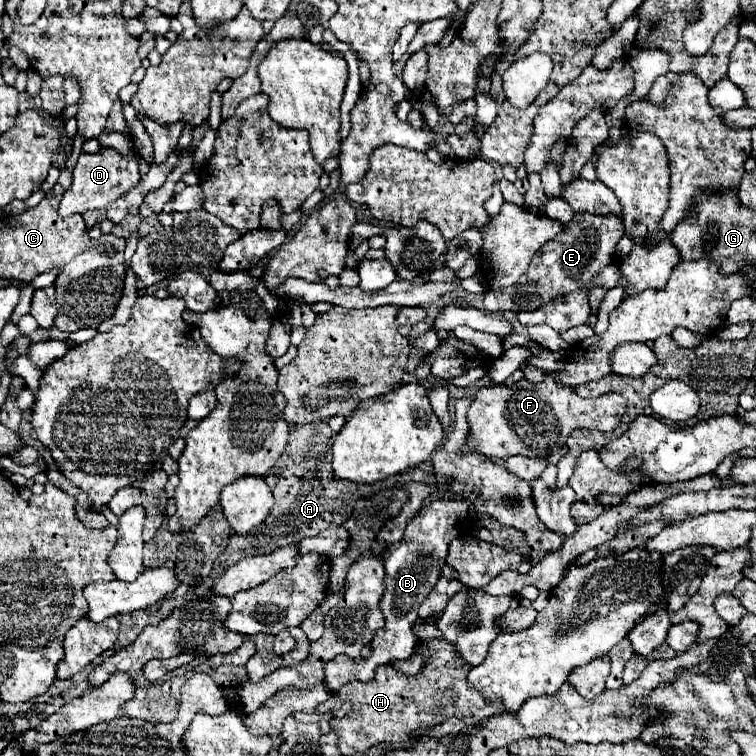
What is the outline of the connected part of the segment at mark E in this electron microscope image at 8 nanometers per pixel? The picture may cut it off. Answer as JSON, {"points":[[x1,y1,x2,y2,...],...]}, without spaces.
{"points":[[576,213,574,219,562,229,560,235,546,243,530,261,526,275,520,277,518,285,506,289,488,289,484,293,484,307,488,311,536,311,540,305,562,297,570,291,586,287,592,277,596,277,604,265,612,263,616,257,616,245,624,235,622,217,618,215,592,215]]}

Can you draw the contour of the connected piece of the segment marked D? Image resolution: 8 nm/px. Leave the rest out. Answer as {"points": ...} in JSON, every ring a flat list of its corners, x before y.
{"points":[[102,147,98,153,82,153,74,165,74,183,64,193,58,215,70,217,74,213,84,213,90,209,102,209,108,203,116,201,122,193,136,187,140,183,140,171,138,171,138,159,124,159,116,149]]}

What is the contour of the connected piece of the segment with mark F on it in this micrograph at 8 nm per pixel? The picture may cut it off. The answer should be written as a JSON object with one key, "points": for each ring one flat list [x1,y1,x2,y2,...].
{"points":[[546,375,540,383,520,379,512,387,482,387,468,409,470,439,466,449,476,449,492,461,504,461,512,455,542,457,558,451,574,429,616,429,624,413,626,403,622,395,608,393,598,399,582,399,570,387,556,383,552,375]]}

